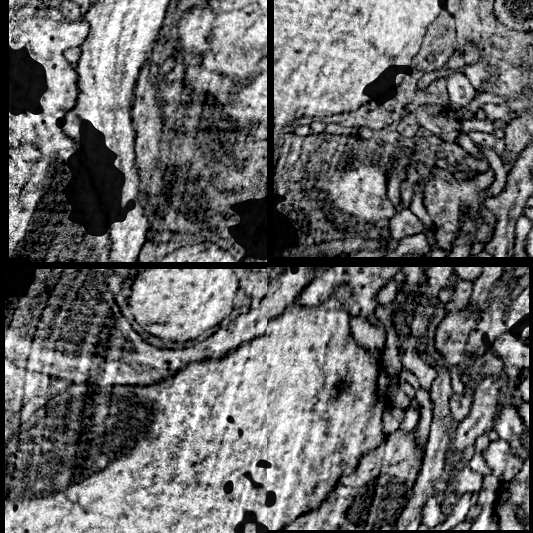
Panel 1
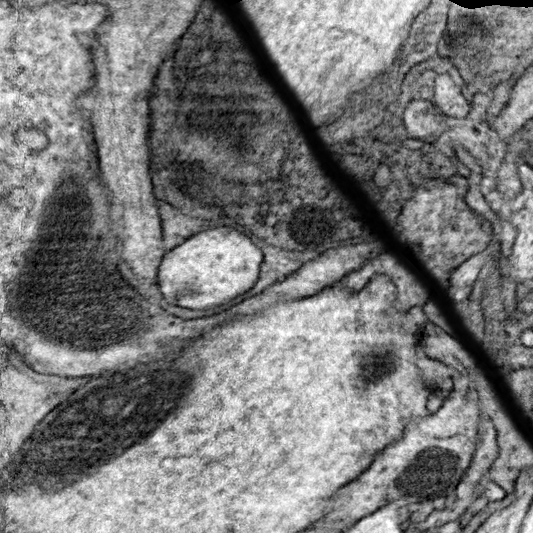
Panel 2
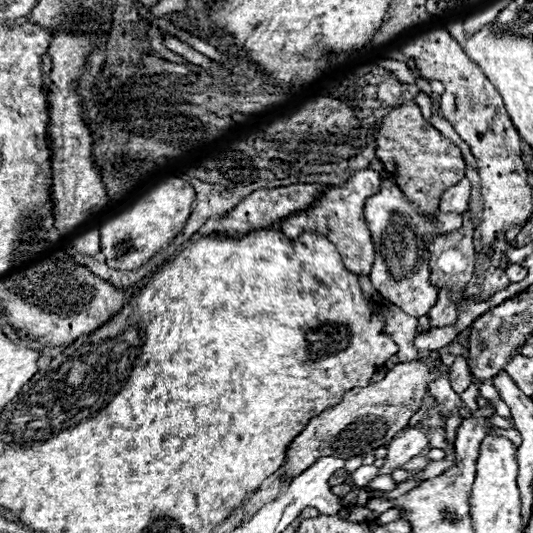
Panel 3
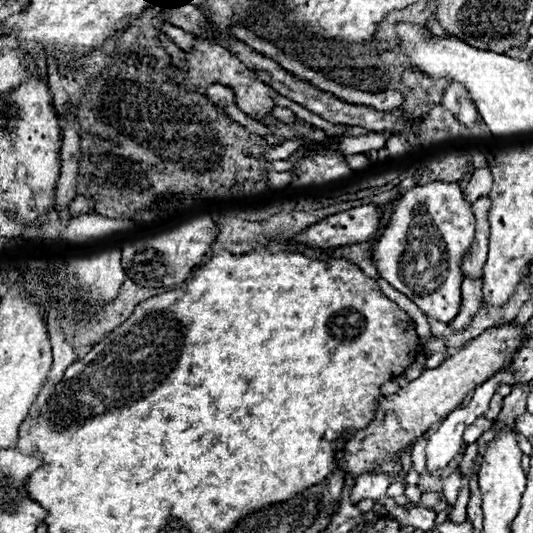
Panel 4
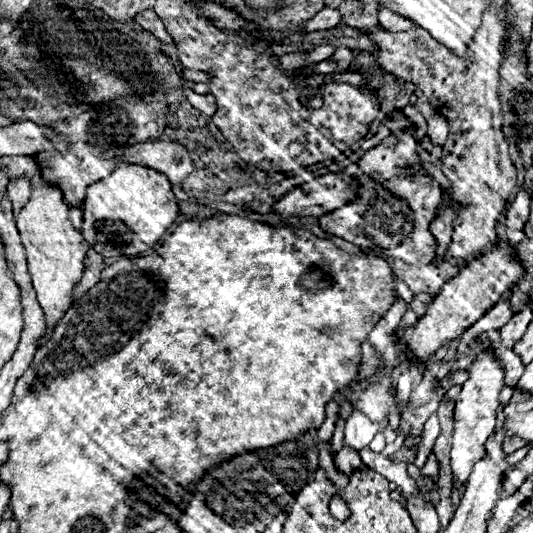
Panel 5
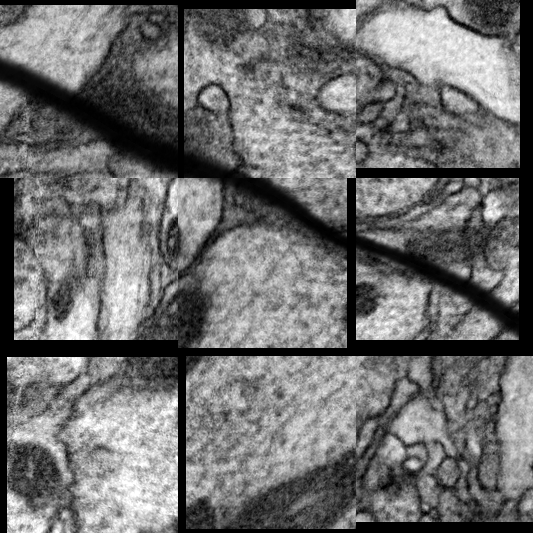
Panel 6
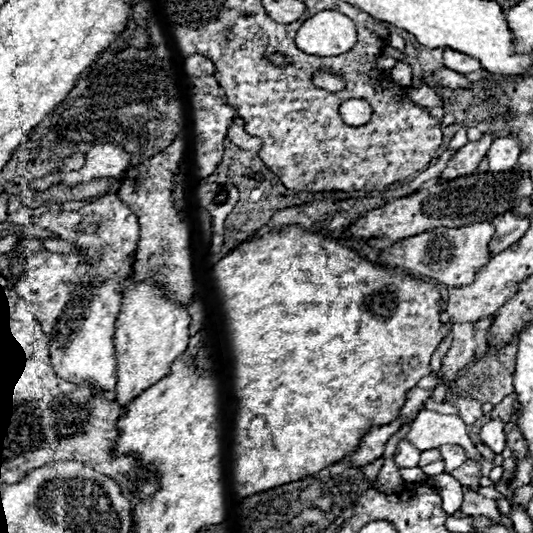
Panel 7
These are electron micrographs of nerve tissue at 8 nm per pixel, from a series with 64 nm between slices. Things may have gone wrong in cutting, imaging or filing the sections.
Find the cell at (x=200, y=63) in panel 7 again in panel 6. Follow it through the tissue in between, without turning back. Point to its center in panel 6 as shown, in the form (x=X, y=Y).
(x=218, y=102)

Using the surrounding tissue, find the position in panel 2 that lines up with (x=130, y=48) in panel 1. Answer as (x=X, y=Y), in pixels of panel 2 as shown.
(x=155, y=39)

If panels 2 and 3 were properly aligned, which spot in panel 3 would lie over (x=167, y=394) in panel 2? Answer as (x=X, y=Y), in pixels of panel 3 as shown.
(x=121, y=364)

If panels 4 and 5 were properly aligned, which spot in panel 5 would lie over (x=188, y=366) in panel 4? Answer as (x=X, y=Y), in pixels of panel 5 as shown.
(x=157, y=322)

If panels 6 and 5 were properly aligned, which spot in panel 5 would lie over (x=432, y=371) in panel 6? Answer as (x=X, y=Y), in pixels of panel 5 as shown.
(x=398, y=346)

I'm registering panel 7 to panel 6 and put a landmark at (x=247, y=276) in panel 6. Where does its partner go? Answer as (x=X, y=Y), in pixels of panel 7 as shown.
(x=241, y=298)

